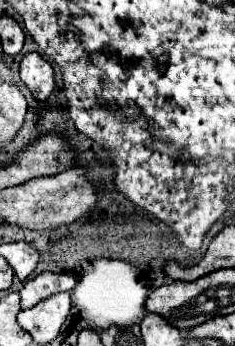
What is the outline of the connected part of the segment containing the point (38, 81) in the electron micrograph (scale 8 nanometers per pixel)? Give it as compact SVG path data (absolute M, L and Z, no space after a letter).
M29 52L21 60L21 82L29 88L37 102L47 102L49 94L55 88L53 68L37 52Z

